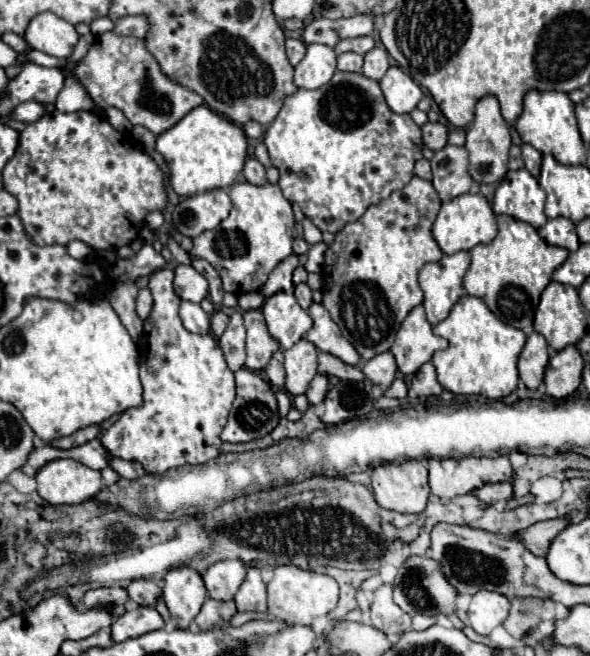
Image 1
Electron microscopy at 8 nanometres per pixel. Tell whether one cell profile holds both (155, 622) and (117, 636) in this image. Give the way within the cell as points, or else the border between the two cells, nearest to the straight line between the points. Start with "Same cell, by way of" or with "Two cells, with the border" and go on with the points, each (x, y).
Same cell, by way of (118, 635)

